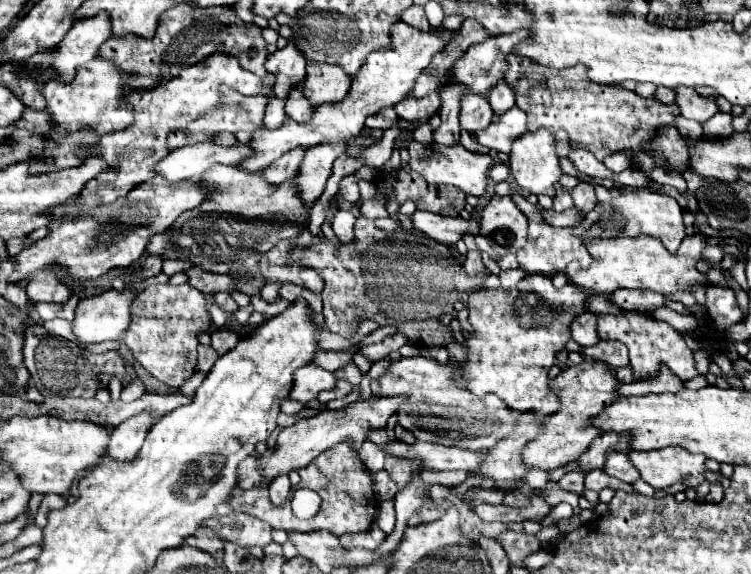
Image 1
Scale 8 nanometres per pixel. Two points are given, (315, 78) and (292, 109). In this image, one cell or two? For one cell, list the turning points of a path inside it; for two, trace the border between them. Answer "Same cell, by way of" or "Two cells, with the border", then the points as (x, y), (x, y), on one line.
Two cells, with the border (300, 87), (301, 94), (304, 94), (304, 97), (308, 99), (308, 101), (313, 106), (315, 106)

